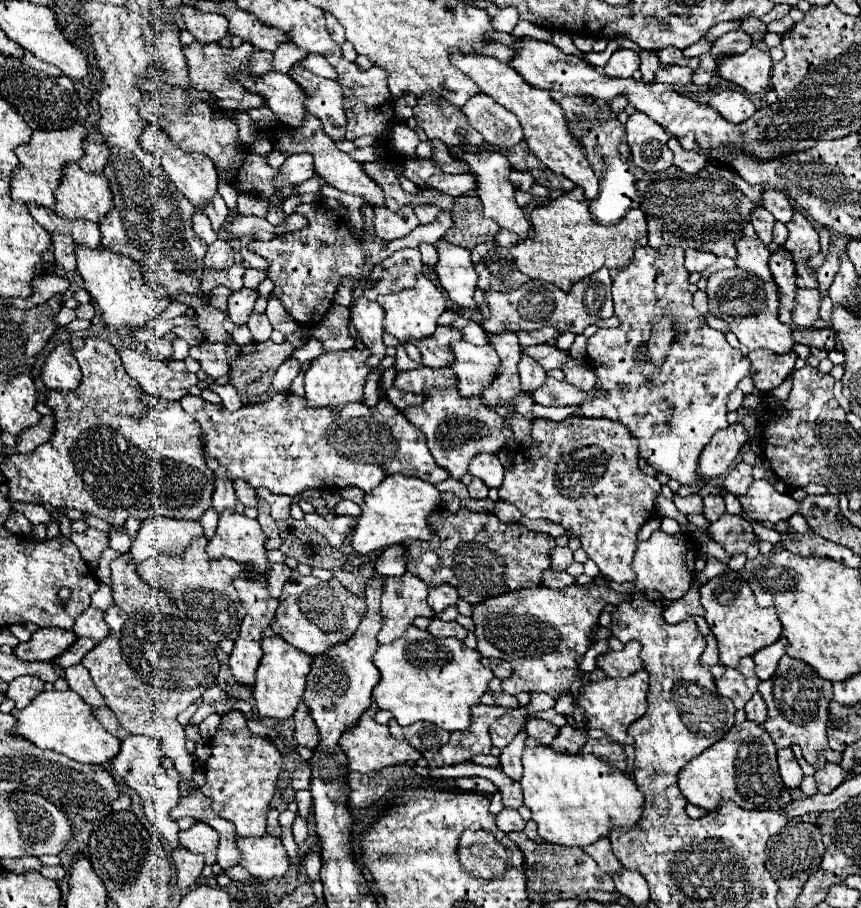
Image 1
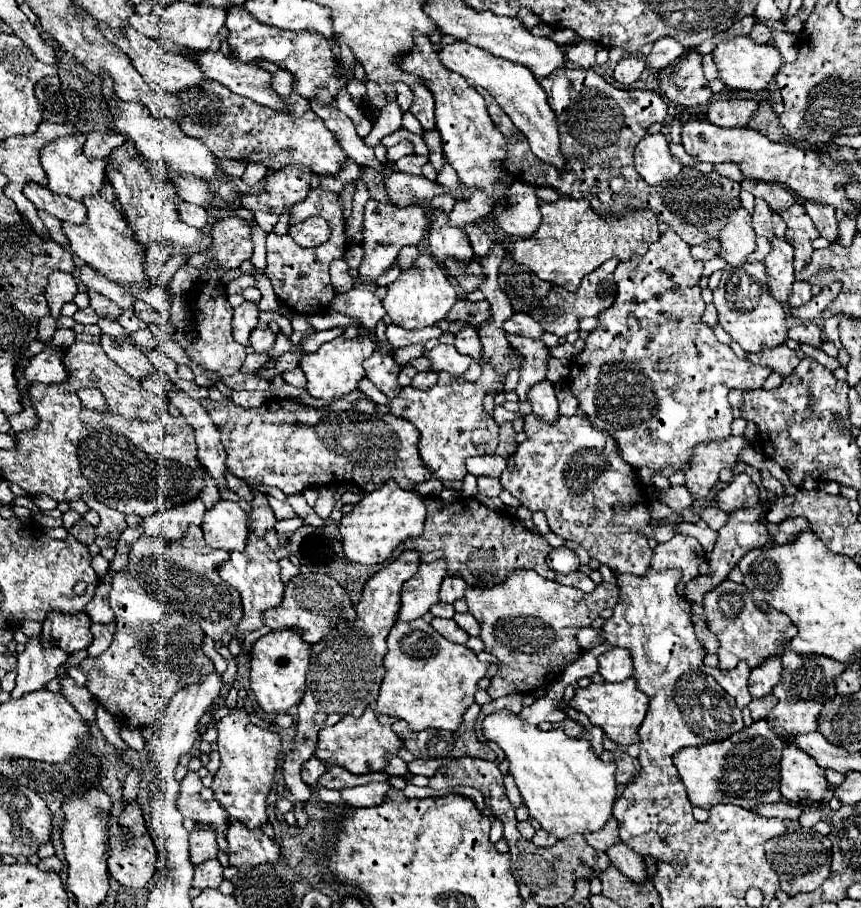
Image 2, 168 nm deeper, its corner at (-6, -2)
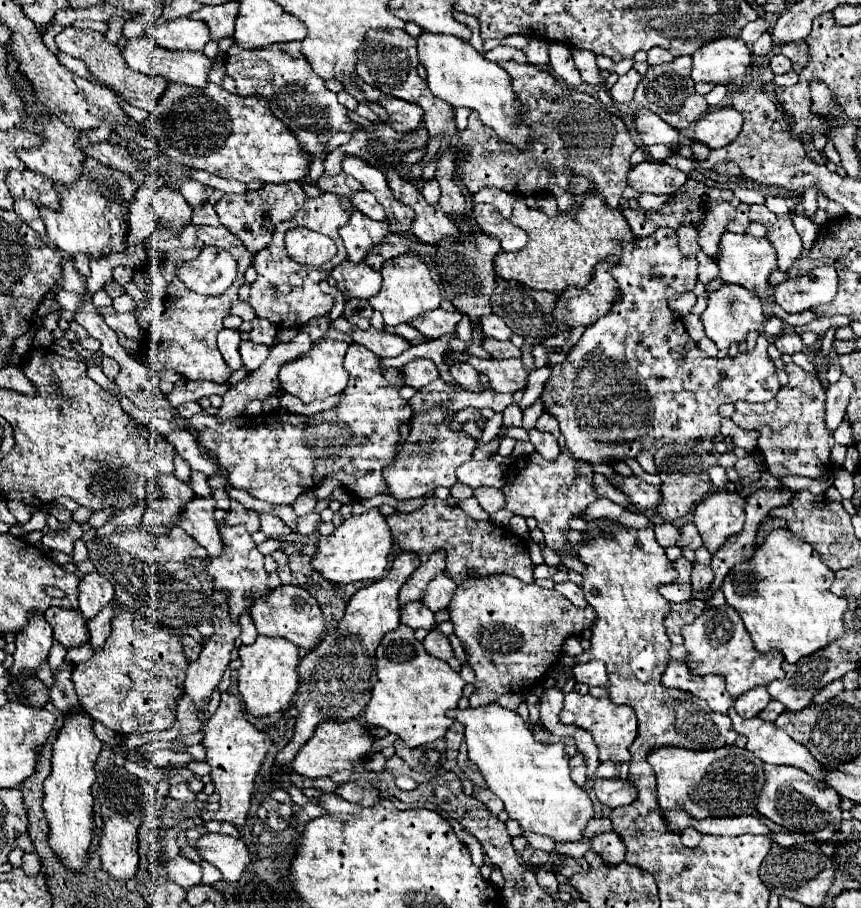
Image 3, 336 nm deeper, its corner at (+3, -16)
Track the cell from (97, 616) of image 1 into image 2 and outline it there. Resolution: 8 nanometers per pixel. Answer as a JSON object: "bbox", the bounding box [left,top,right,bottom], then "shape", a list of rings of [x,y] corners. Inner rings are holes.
{"bbox":[85,576,115,624],"shape":[[[103,576],[97,590],[95,590],[93,600],[85,608],[85,614],[89,616],[89,620],[93,624],[111,624],[111,622],[115,622],[113,610],[109,606],[109,590],[111,590],[109,576]]]}

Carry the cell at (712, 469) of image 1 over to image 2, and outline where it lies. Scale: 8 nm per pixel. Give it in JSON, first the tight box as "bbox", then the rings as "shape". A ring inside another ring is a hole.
{"bbox":[685,436,745,498],"shape":[[[729,436],[719,442],[701,444],[695,448],[689,466],[685,468],[685,486],[695,498],[705,498],[719,480],[723,468],[735,468],[741,462],[739,453],[745,448],[743,436]]]}

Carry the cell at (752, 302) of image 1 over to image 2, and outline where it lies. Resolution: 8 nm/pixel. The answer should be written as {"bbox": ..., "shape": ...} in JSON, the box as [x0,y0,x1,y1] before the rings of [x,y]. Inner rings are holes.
{"bbox":[713,262,787,352],"shape":[[[765,262],[745,264],[741,268],[723,270],[719,286],[713,290],[713,304],[719,312],[719,324],[731,334],[731,338],[747,352],[763,350],[763,344],[769,348],[781,346],[787,340],[787,322],[785,310],[769,294],[769,274],[765,274]]]}

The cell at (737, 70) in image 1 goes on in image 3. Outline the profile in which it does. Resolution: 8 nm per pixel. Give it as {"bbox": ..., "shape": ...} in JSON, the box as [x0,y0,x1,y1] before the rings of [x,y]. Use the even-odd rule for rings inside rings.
{"bbox":[692,36,750,84],"shape":[[[734,36],[712,40],[692,54],[692,80],[712,84],[740,84],[750,72],[750,50]]]}

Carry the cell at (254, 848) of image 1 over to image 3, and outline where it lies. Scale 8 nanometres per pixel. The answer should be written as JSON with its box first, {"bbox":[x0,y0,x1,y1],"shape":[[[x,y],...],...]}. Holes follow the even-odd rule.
{"bbox":[188,834,250,882],"shape":[[[202,834],[196,842],[188,842],[188,846],[194,848],[202,860],[214,864],[228,882],[236,882],[250,862],[248,848],[240,838]]]}

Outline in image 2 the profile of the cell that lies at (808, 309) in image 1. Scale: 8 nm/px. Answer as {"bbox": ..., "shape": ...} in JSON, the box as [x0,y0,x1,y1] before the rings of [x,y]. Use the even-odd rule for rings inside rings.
{"bbox":[789,280,813,308],"shape":[[[795,280],[793,284],[793,292],[789,296],[789,306],[791,308],[799,308],[799,306],[805,306],[807,302],[811,302],[813,294],[811,294],[811,284],[809,282],[799,282]]]}

